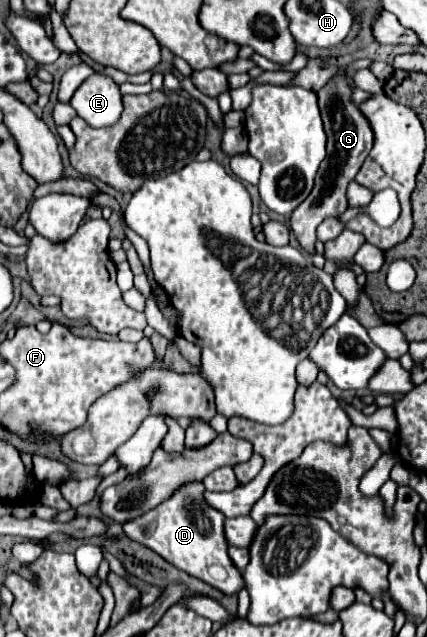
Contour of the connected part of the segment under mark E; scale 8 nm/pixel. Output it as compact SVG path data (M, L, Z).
M94 73L76 89L70 105L88 125L108 127L120 119L122 95L110 77Z

